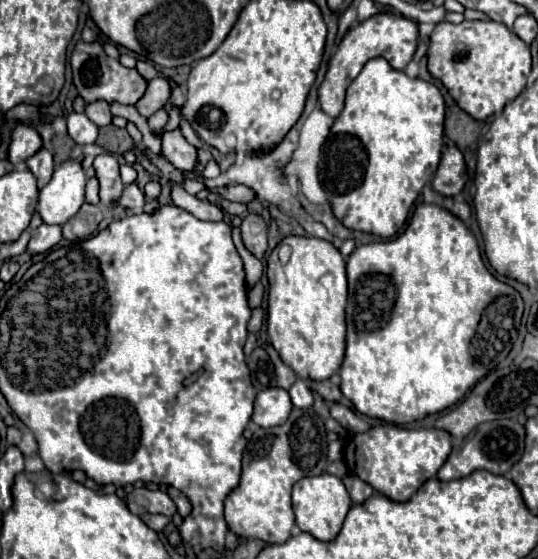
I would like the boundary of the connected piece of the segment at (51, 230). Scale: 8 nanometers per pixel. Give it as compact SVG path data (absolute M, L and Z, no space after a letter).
M42 224L40 228L36 228L36 230L32 232L32 238L30 238L30 242L28 242L26 252L28 252L30 256L42 254L42 252L50 250L52 246L56 246L56 244L60 242L60 238L62 238L62 228L60 228L60 226Z

